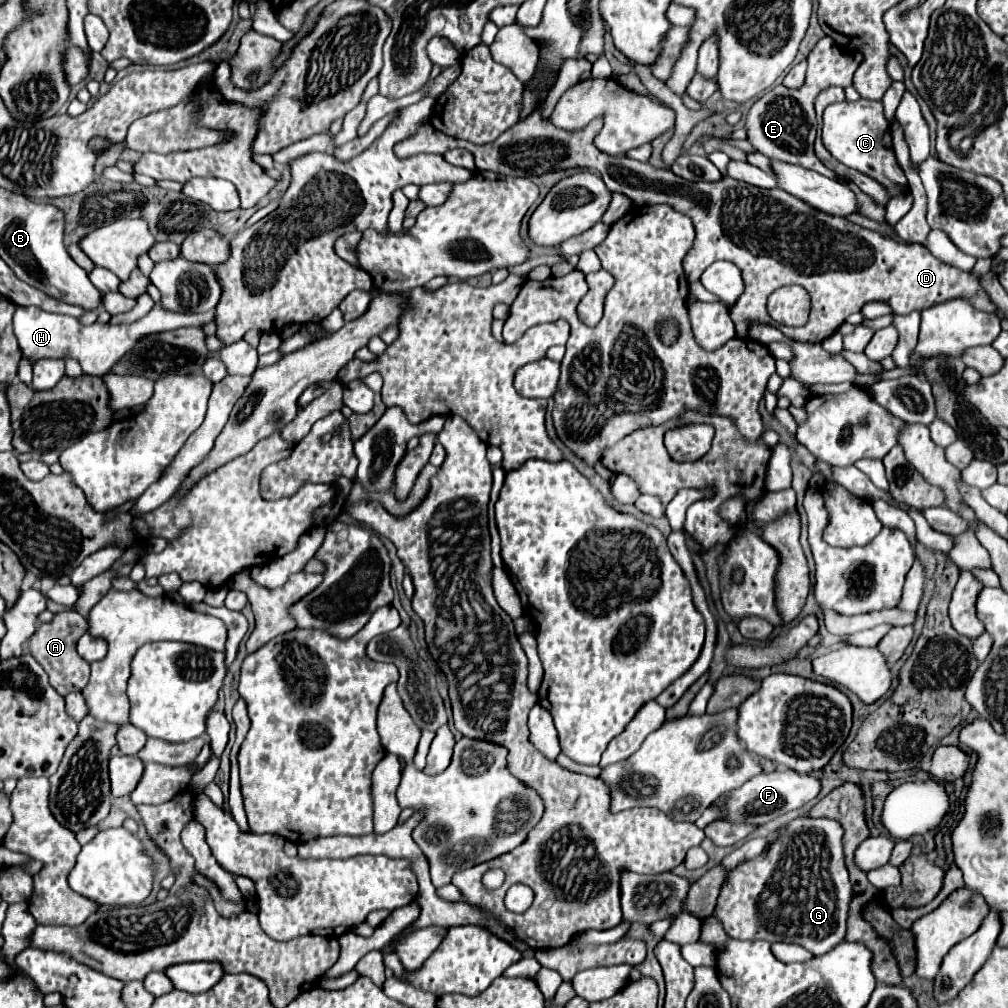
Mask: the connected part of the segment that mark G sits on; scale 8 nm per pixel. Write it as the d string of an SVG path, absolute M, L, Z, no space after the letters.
M796 818L792 822L788 822L784 828L780 828L776 832L776 840L772 842L770 850L766 856L758 856L750 862L744 862L742 866L738 866L728 882L724 884L724 888L720 890L720 896L718 896L718 904L716 904L716 910L714 910L714 916L724 924L724 930L730 938L736 938L736 940L766 940L766 942L794 942L794 944L800 944L804 946L806 950L810 950L814 956L820 956L820 954L826 954L828 950L832 950L834 946L838 946L840 942L844 942L844 934L846 934L846 916L848 916L848 904L852 900L852 888L850 888L850 880L848 880L848 870L844 866L844 852L842 852L842 826L836 822L836 820L830 820L830 818Z

